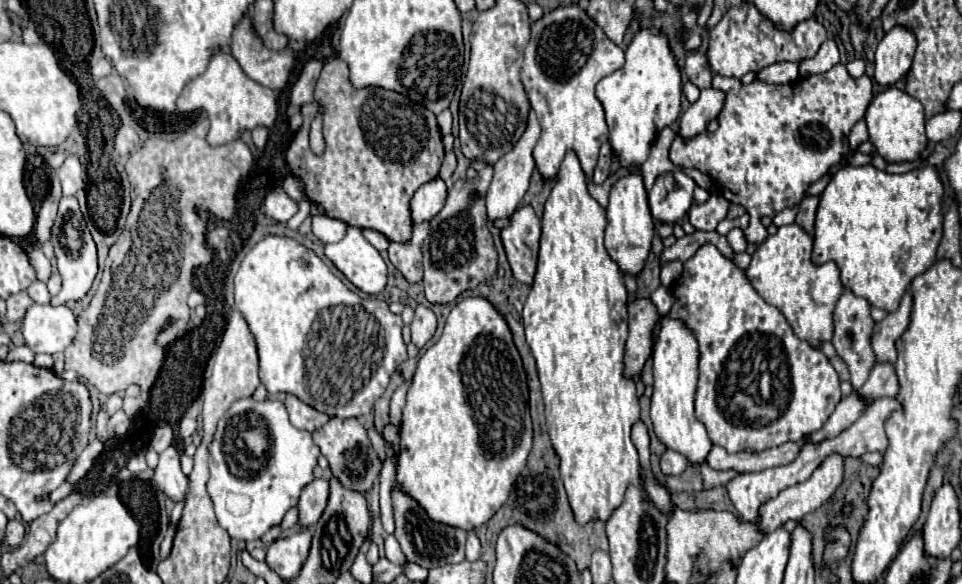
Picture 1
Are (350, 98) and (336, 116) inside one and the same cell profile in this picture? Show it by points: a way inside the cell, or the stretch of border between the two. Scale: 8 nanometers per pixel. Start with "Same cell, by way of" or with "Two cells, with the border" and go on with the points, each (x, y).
Same cell, by way of (342, 107)

